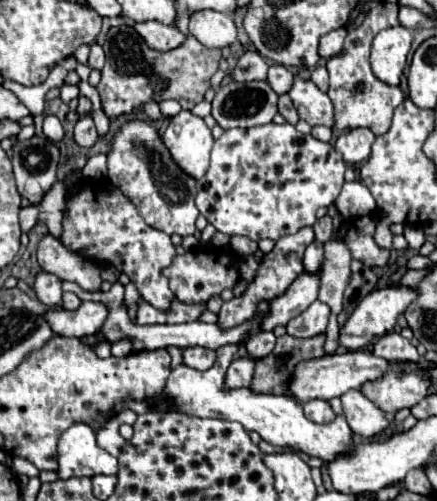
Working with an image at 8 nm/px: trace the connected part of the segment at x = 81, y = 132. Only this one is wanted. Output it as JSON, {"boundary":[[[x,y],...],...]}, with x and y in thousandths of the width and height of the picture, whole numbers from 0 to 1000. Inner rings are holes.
{"boundary":[[[199,228],[199,232],[185,232],[181,244],[172,248],[172,283],[181,291],[213,291],[222,283],[222,259],[217,259],[217,248],[213,248],[213,236]]]}

